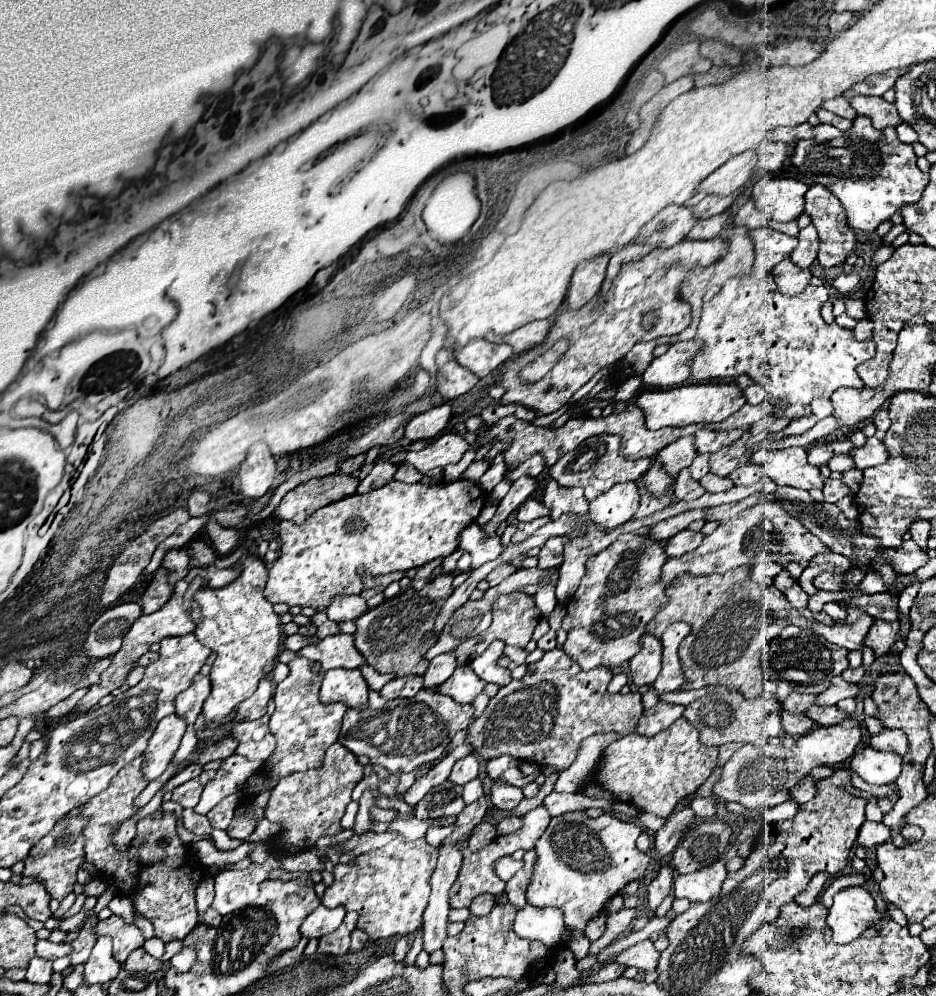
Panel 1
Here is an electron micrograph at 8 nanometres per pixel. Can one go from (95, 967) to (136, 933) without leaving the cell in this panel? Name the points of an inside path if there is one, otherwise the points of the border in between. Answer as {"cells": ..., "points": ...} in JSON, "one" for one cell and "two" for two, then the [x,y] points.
{"cells":"two","points":[[97,937],[107,935],[107,937],[111,938],[111,941],[113,941],[114,958],[116,958],[116,960],[122,966]]}

